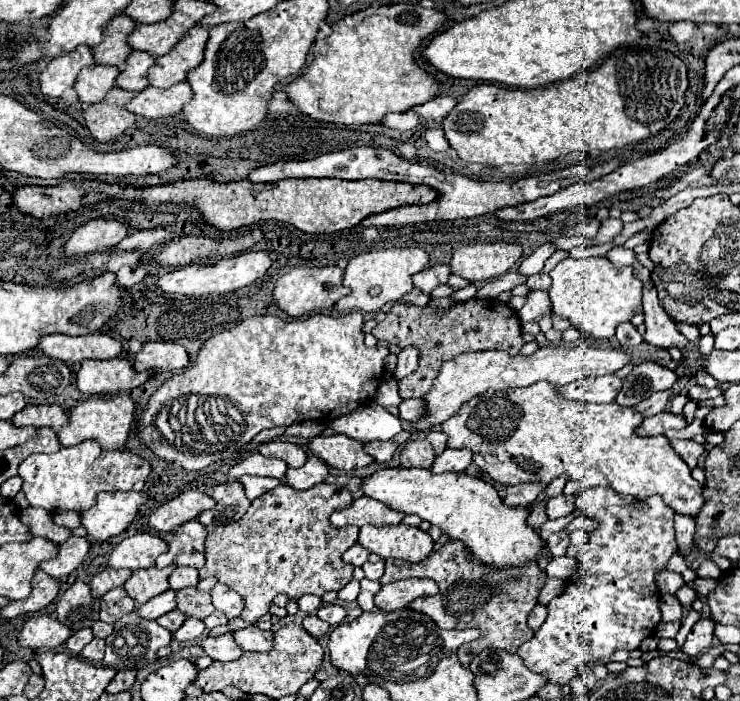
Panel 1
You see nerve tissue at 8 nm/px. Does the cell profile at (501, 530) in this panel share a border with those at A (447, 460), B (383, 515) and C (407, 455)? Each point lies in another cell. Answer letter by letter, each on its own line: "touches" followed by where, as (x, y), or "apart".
A: touches (445, 472)
B: touches (385, 503)
C: touches (415, 467)

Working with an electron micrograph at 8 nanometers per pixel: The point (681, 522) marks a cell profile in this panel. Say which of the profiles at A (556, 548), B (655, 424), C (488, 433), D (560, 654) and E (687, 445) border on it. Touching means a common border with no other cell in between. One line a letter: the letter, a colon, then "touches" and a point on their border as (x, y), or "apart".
A: apart
B: apart
C: touches (685, 514)
D: touches (674, 533)
E: apart

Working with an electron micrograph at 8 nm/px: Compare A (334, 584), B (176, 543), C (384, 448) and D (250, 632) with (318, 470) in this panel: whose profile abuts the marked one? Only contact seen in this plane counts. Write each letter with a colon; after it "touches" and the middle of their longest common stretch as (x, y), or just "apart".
A: touches (301, 489)
B: apart
C: apart
D: apart

